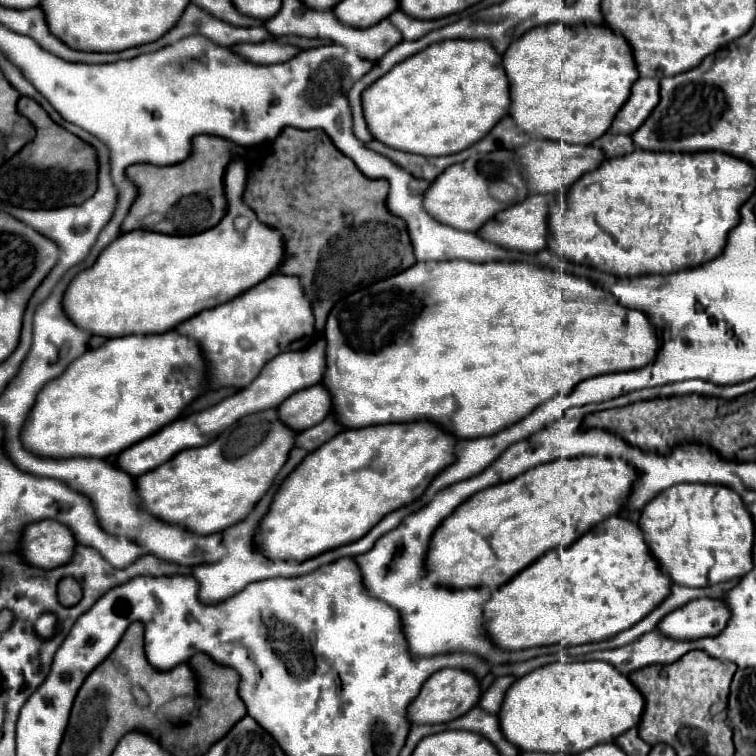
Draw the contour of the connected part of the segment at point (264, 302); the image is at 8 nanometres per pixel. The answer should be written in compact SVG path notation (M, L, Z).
M277 273L267 281L255 285L247 293L235 297L229 303L201 311L189 321L177 327L179 333L191 335L201 343L209 365L211 385L221 387L247 387L275 355L293 349L305 339L305 345L317 339L315 315L311 301L303 297L303 285L299 277Z

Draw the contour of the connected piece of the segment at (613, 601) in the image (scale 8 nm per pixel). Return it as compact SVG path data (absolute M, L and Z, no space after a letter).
M609 517L567 549L547 551L499 587L483 613L485 631L501 649L607 641L647 617L671 595L671 587L673 581L663 577L651 557L639 523Z

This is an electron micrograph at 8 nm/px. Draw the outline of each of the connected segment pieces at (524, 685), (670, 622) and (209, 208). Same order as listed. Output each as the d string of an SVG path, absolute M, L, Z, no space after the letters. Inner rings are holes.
M579 661L543 665L517 679L505 695L499 719L503 735L521 751L581 753L637 727L643 709L643 695L623 673L603 661Z
M695 599L669 613L659 629L673 639L715 637L731 619L731 611L723 599Z
M197 135L193 139L193 153L189 155L189 159L181 163L167 165L167 167L159 167L151 163L131 165L127 169L127 175L131 181L137 183L139 197L133 203L123 223L123 233L133 229L151 229L151 231L167 233L167 235L195 235L215 227L227 213L223 177L233 157L255 159L257 153L255 151L249 153L245 147L239 147L221 137ZM181 199L183 199L183 205L179 205Z

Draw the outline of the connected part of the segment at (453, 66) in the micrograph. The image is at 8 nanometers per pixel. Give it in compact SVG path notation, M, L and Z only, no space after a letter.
M455 39L429 45L421 53L395 65L363 93L363 113L373 137L393 149L427 157L459 153L475 145L475 141L481 141L495 127L495 121L501 121L509 113L509 107L509 79L503 67L503 55L495 53L487 41Z

